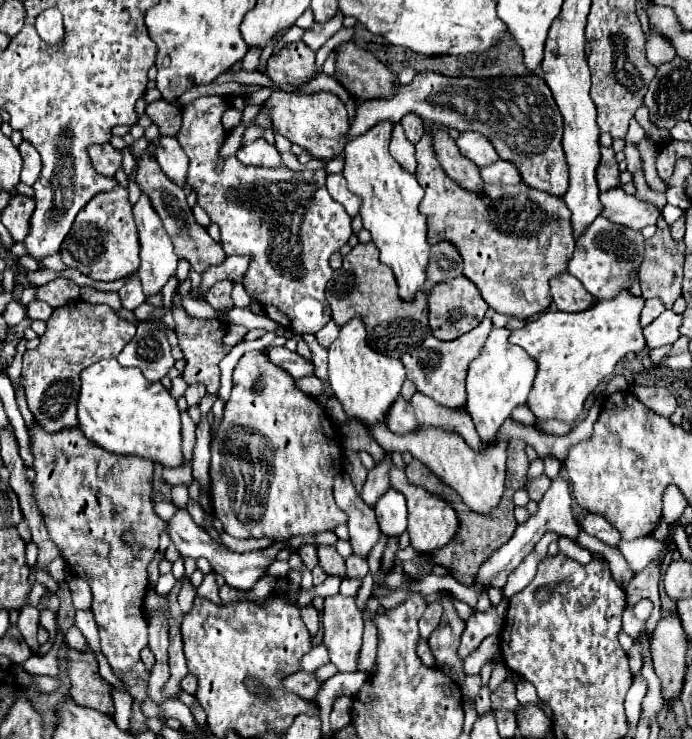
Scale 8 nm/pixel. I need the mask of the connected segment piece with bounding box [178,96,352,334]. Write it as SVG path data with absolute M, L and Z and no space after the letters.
M220 96L196 98L182 108L178 140L188 148L188 186L198 192L198 204L220 226L224 252L254 256L244 288L250 296L260 298L266 316L294 334L316 334L332 320L324 294L334 274L330 256L352 236L352 218L328 194L324 170L244 166L236 156L222 160L218 150L226 140L222 126L226 108Z

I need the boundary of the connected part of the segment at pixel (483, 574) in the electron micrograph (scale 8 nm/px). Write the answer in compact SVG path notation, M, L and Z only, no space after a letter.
M558 476L552 480L552 486L548 488L548 492L544 494L544 498L538 502L538 512L532 514L524 524L518 524L514 536L504 544L500 546L500 550L496 550L478 570L476 578L474 578L474 588L478 592L484 592L486 588L490 588L492 584L494 586L504 586L506 584L506 578L508 574L534 550L536 542L550 530L554 528L556 534L560 536L570 536L570 538L576 538L582 530L582 526L576 522L576 516L572 514L572 498L570 498L570 486L568 486L568 480L564 476Z

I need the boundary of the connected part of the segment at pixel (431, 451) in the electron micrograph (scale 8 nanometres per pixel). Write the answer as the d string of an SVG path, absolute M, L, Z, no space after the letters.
M376 422L368 426L374 440L386 450L386 452L412 452L414 458L418 458L422 464L426 464L440 480L444 480L450 488L454 488L464 504L480 514L492 512L500 498L502 498L502 478L504 478L504 466L506 466L506 442L500 438L492 448L476 452L472 450L466 440L456 434L442 428L416 428L410 434L392 434L384 422Z

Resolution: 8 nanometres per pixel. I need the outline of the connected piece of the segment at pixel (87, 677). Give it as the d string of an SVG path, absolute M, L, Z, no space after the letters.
M66 646L66 672L70 678L70 696L76 704L92 706L104 714L114 716L112 684L106 682L98 672L98 660L92 648L84 652Z

